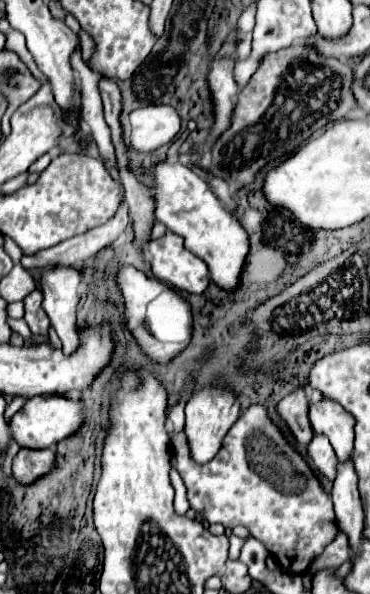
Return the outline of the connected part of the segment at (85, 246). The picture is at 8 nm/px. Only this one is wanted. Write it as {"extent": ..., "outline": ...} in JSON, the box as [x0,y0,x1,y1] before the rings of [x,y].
{"extent":[22,204,128,268],"outline":[[[122,204],[112,220],[106,224],[92,228],[80,236],[68,238],[52,248],[40,250],[34,255],[22,256],[24,268],[44,268],[54,264],[78,264],[90,256],[94,256],[104,246],[112,244],[128,226],[128,206]]]}

